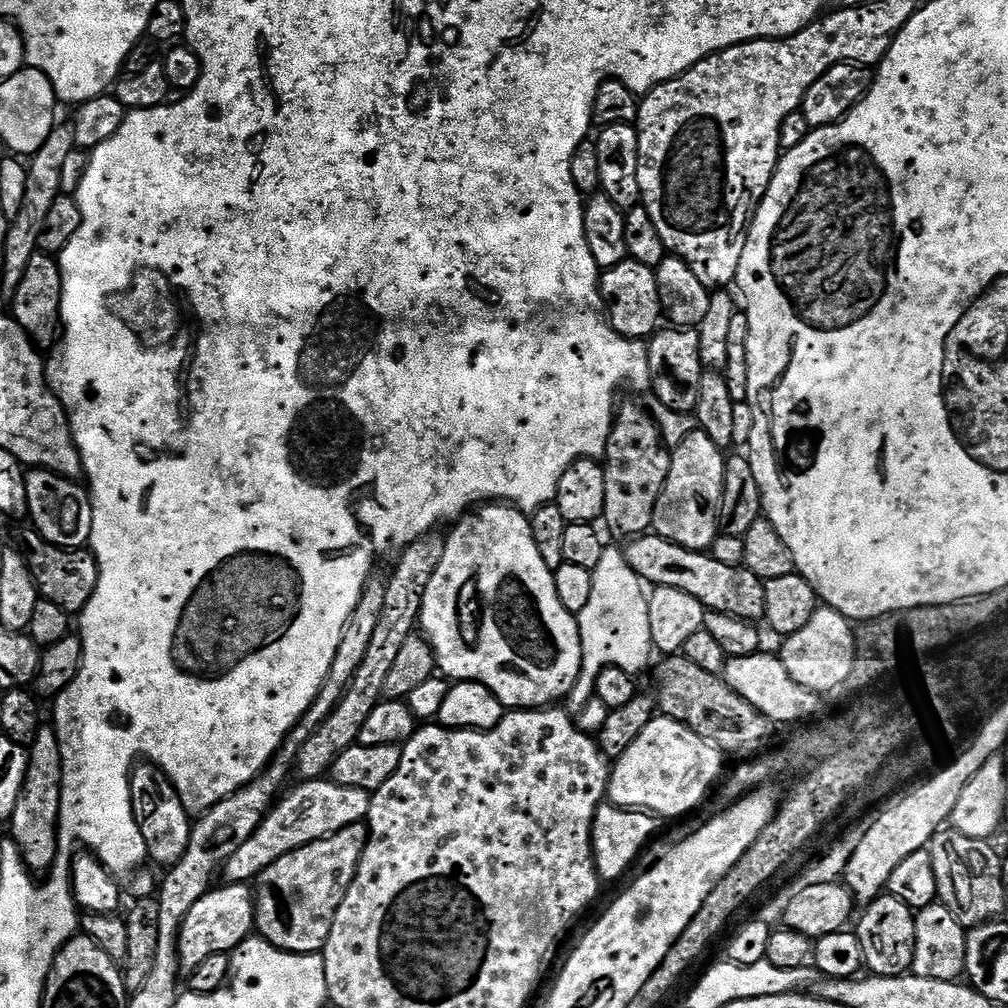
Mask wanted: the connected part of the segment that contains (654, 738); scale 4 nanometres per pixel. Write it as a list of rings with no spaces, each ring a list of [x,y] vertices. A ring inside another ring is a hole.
[[[660,714],[611,765],[607,799],[619,808],[638,808],[660,818],[684,816],[707,798],[712,787],[712,791],[717,787],[725,771],[724,760],[725,753],[716,745],[682,722]]]

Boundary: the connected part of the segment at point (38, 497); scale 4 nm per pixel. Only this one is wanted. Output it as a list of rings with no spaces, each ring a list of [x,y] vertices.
[[[33,468],[26,475],[26,498],[31,527],[46,542],[59,548],[83,548],[92,529],[92,498],[83,483],[44,468]]]

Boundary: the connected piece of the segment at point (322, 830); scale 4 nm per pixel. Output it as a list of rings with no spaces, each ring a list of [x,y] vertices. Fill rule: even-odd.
[[[331,778],[305,780],[297,783],[297,785],[297,788],[293,792],[285,791],[273,803],[272,811],[256,827],[254,834],[250,834],[250,838],[246,838],[246,842],[242,842],[242,846],[238,846],[238,850],[234,850],[234,854],[230,854],[230,858],[224,861],[222,876],[225,876],[223,879],[227,883],[242,884],[255,881],[256,877],[264,872],[266,866],[270,866],[278,858],[282,858],[282,854],[290,854],[302,846],[310,846],[310,842],[318,842],[330,834],[338,834],[338,830],[346,830],[346,826],[354,826],[355,824],[367,821],[372,798],[366,790],[355,788],[354,786],[337,784]]]

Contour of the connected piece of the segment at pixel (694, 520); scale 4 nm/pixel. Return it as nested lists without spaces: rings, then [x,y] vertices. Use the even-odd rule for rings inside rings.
[[[697,430],[686,438],[682,438],[682,442],[675,445],[671,453],[670,474],[662,486],[662,494],[656,503],[651,531],[678,546],[695,552],[703,552],[711,549],[713,542],[722,532],[720,503],[724,497],[724,483],[726,482],[726,452],[714,442],[710,442],[710,438],[704,432]]]

